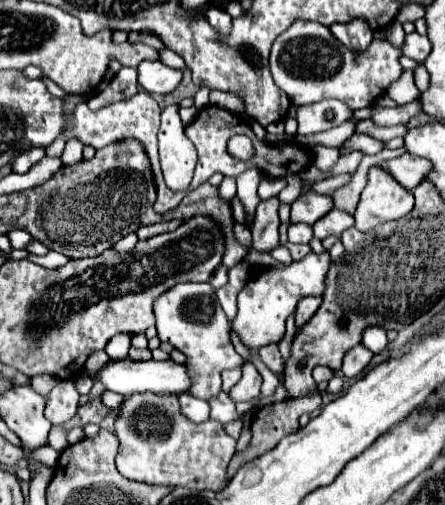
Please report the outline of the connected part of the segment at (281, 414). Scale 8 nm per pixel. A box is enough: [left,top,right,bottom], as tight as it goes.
[228,394,322,476]

